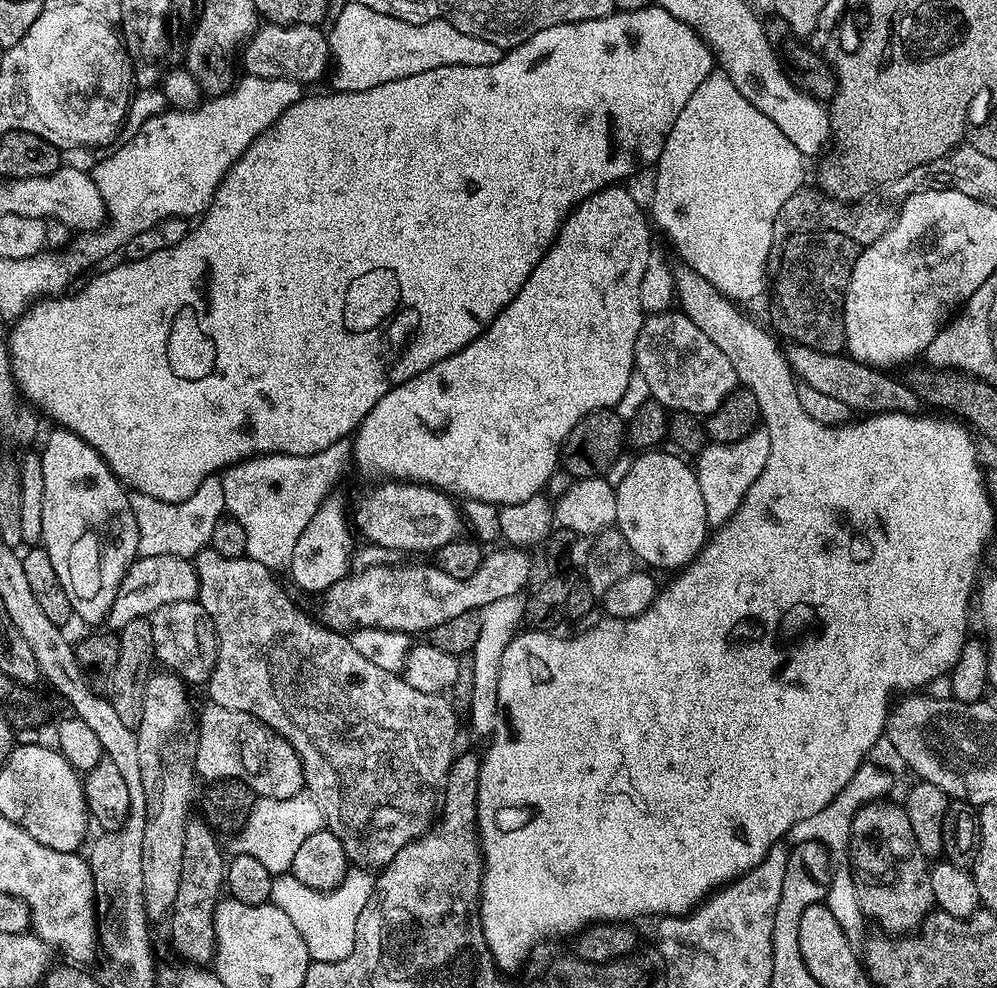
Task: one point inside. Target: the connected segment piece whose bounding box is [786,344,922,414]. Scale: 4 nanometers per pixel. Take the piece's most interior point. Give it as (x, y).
(867, 390)

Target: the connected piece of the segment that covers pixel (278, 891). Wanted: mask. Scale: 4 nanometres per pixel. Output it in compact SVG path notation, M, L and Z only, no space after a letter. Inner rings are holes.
M359 866L349 867L342 883L329 892L319 892L291 874L280 874L272 881L271 904L294 922L302 942L306 942L309 957L315 962L338 962L354 950L358 914L366 907L372 893L374 876Z

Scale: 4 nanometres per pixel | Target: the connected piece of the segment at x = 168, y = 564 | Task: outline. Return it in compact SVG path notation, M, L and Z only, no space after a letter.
M140 556L129 566L122 586L114 598L114 606L108 611L107 627L118 630L139 616L151 617L158 606L170 602L186 602L197 599L198 579L196 565L191 559L182 556Z

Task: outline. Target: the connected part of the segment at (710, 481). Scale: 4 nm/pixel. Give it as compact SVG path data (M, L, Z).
M764 428L753 429L738 442L705 445L695 461L694 471L699 478L699 489L702 491L703 505L706 506L707 522L711 527L721 526L736 512L750 486L765 468L769 456L770 436Z

